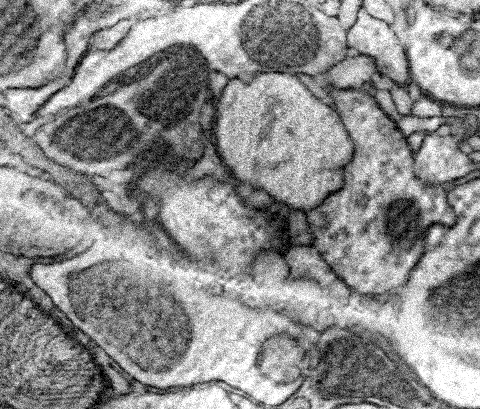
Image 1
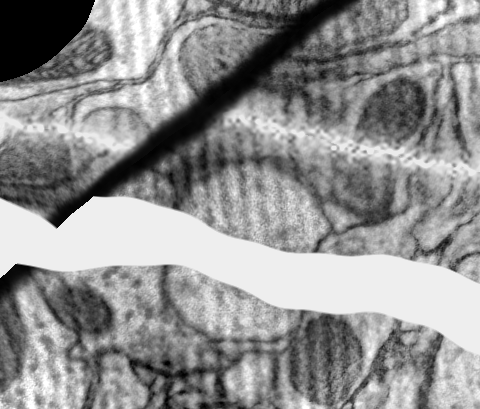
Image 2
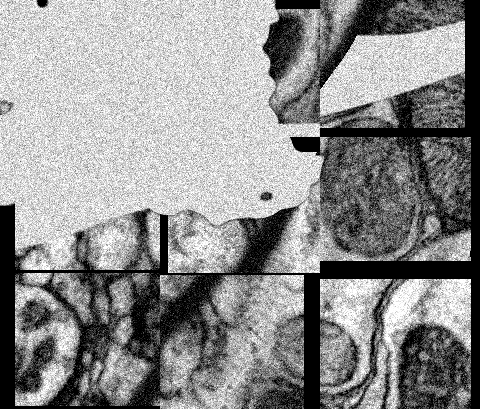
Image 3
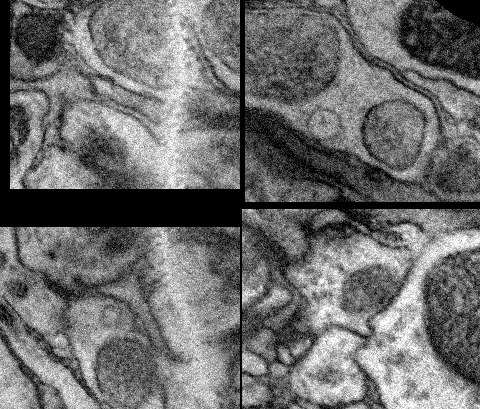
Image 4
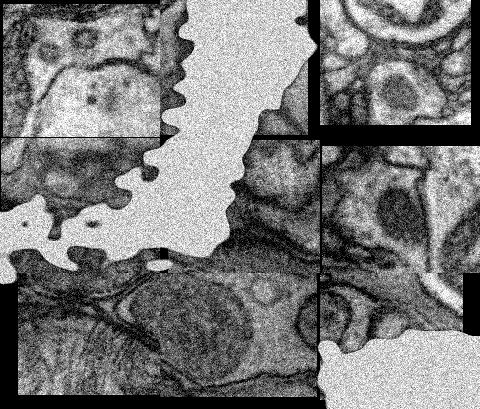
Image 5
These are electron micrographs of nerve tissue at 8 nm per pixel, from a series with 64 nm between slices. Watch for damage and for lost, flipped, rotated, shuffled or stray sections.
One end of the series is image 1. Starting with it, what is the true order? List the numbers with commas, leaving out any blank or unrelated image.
1, 2, 3, 4, 5

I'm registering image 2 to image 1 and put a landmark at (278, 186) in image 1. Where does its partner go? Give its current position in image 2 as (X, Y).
(213, 181)

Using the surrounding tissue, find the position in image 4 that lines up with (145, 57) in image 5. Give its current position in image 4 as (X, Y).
(77, 310)

